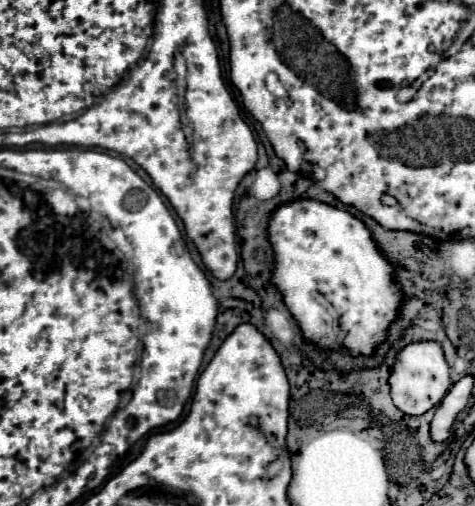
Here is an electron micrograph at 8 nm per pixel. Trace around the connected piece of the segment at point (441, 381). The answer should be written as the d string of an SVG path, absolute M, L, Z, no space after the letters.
M427 340L427 342L409 342L395 354L395 362L391 366L389 374L389 388L391 388L391 398L393 404L403 410L405 414L425 414L433 406L441 402L441 398L447 394L451 386L449 378L449 366L443 356L443 348L439 342Z

